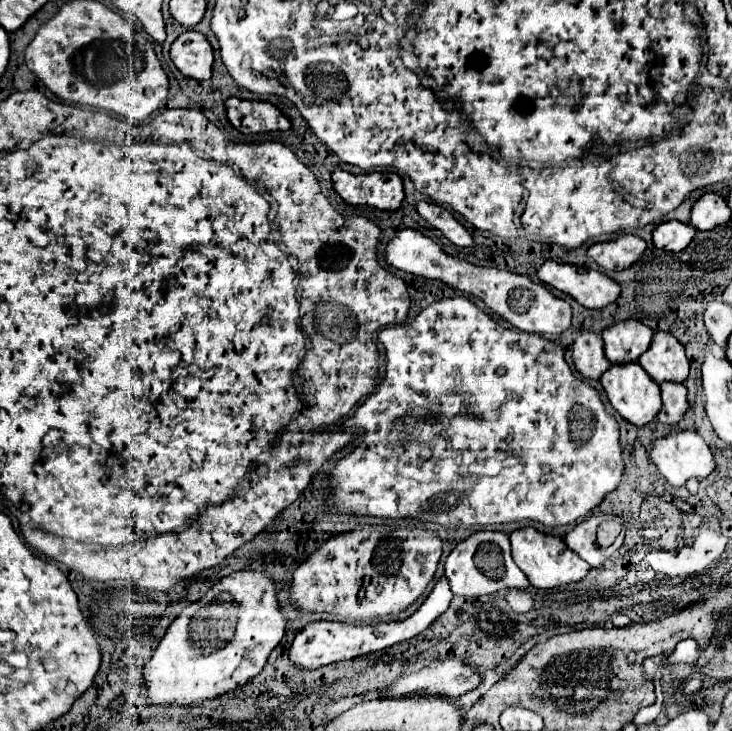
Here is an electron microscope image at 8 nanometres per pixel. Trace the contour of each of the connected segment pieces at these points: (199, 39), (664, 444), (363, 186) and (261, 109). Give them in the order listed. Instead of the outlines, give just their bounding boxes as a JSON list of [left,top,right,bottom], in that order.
[[171,30,213,80],[651,430,715,488],[331,170,405,210],[227,98,289,134]]

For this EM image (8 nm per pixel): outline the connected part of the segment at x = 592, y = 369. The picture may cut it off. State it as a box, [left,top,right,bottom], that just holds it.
[573,332,611,380]

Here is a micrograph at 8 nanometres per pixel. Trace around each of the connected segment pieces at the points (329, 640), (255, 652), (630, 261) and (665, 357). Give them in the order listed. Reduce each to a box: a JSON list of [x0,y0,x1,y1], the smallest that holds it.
[[289,578,453,670],[143,572,285,706],[587,234,647,270],[639,332,689,384]]

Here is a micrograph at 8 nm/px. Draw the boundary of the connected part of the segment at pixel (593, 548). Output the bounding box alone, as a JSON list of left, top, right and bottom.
[565,514,623,568]

